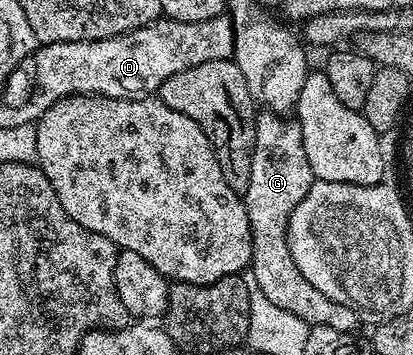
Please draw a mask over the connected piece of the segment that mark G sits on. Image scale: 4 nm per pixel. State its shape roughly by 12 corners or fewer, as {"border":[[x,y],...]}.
{"border":[[256,115],[242,194],[251,280],[311,327],[357,332],[294,263],[290,215],[313,183],[300,122]]}

